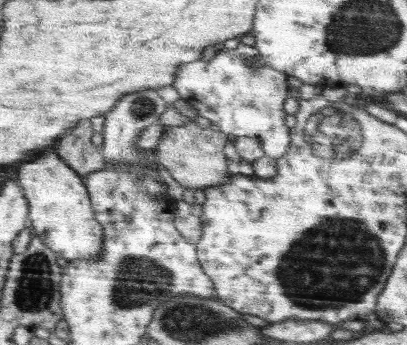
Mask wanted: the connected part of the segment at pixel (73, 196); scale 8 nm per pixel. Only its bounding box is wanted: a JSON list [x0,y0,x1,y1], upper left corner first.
[16,148,103,261]

